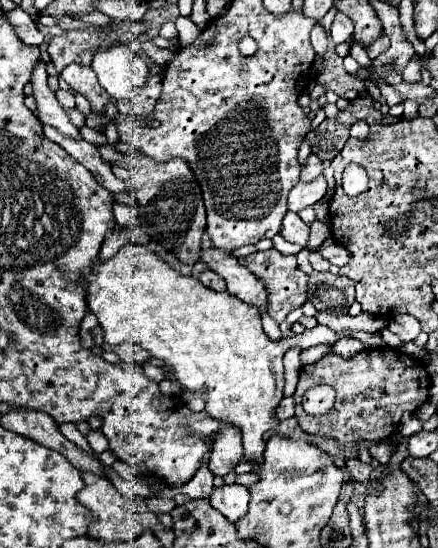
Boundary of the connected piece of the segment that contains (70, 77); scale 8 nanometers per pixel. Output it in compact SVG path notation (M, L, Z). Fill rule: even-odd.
M69 64L61 72L61 78L71 86L73 92L79 92L89 100L93 112L103 112L105 102L111 100L111 96L99 86L99 80L95 78L95 72L89 66Z

